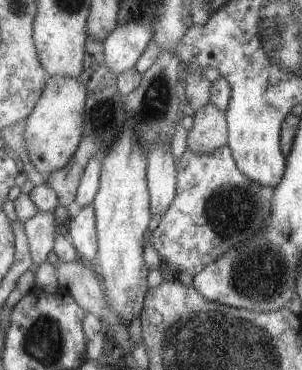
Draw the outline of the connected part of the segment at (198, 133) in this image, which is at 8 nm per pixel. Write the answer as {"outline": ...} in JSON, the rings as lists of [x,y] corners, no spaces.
{"outline":[[[207,102],[194,113],[194,124],[189,130],[189,148],[196,152],[208,152],[228,145],[226,112],[214,103]]]}

